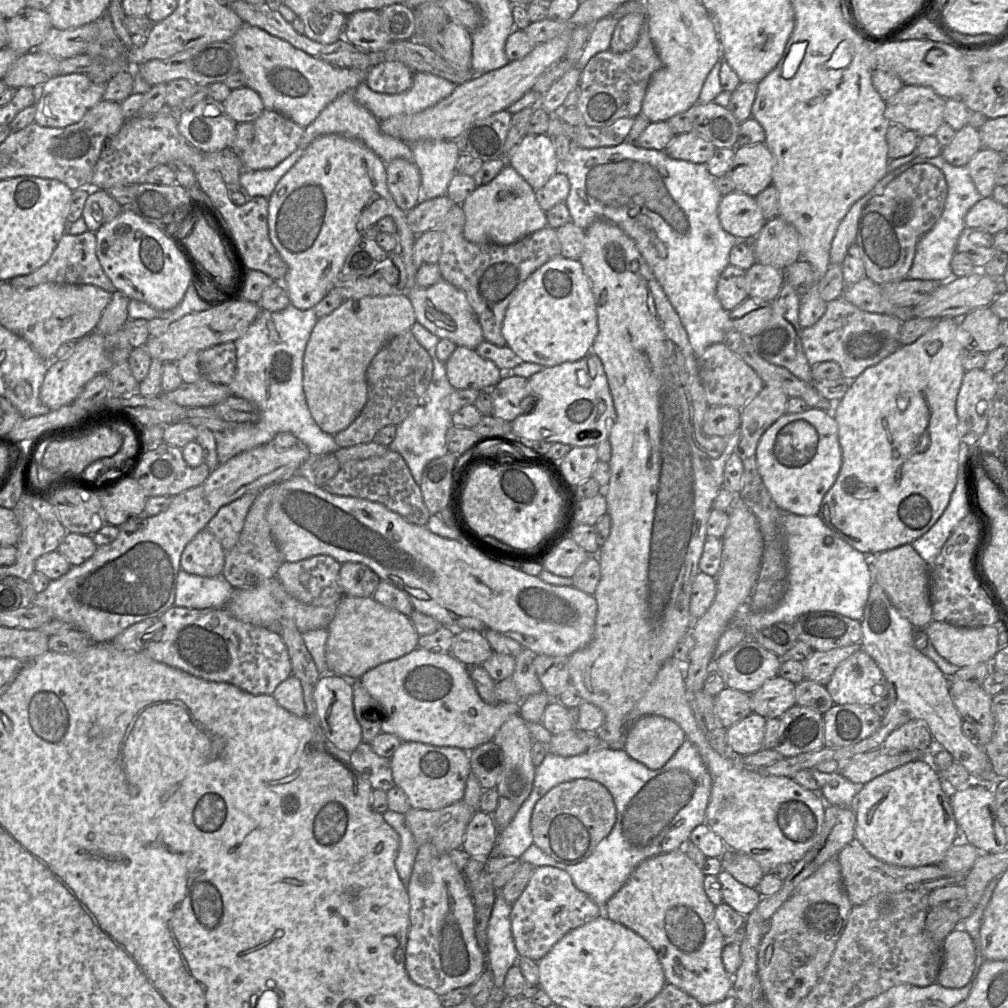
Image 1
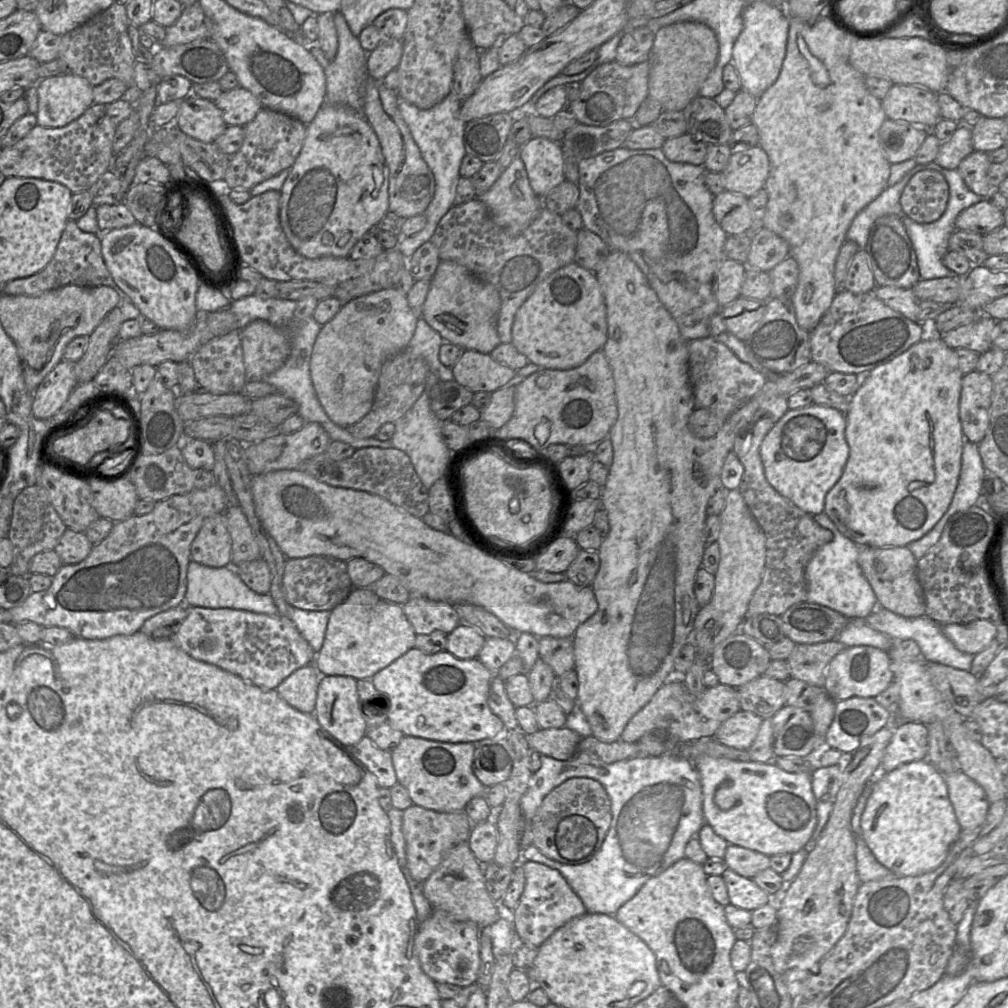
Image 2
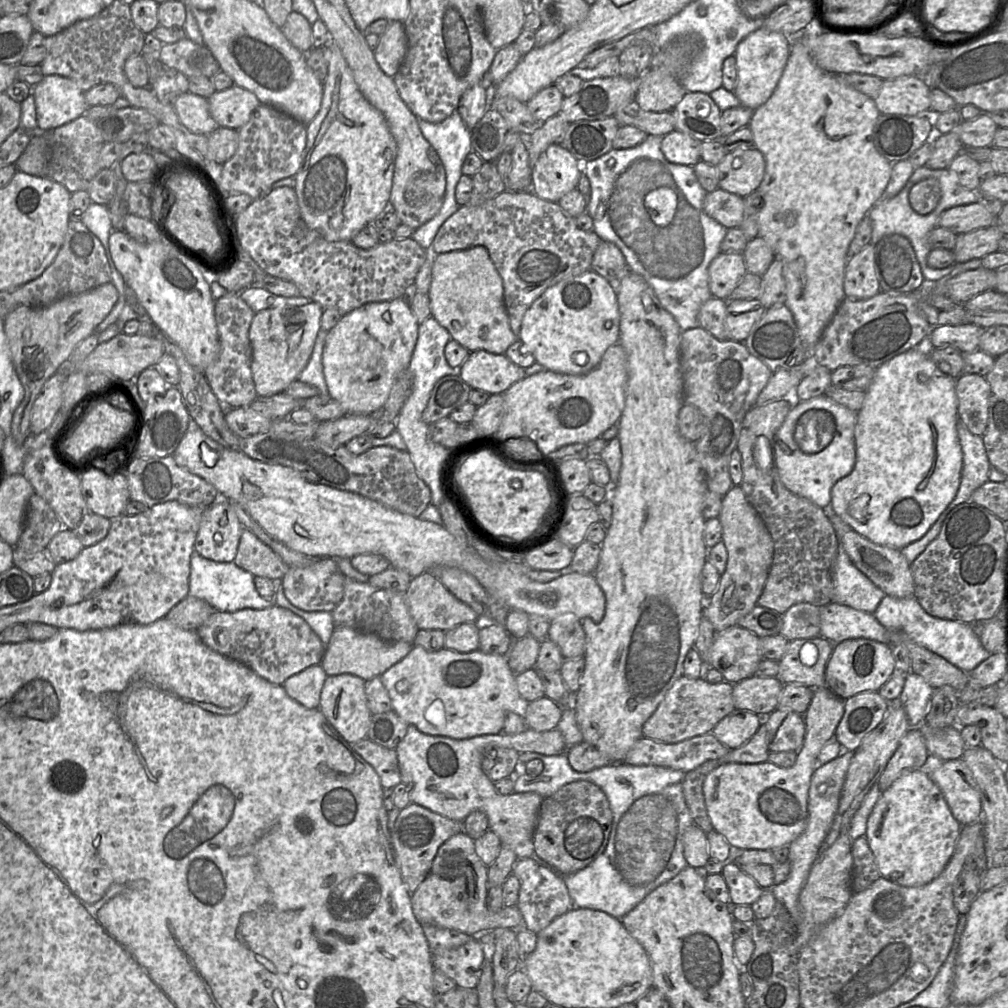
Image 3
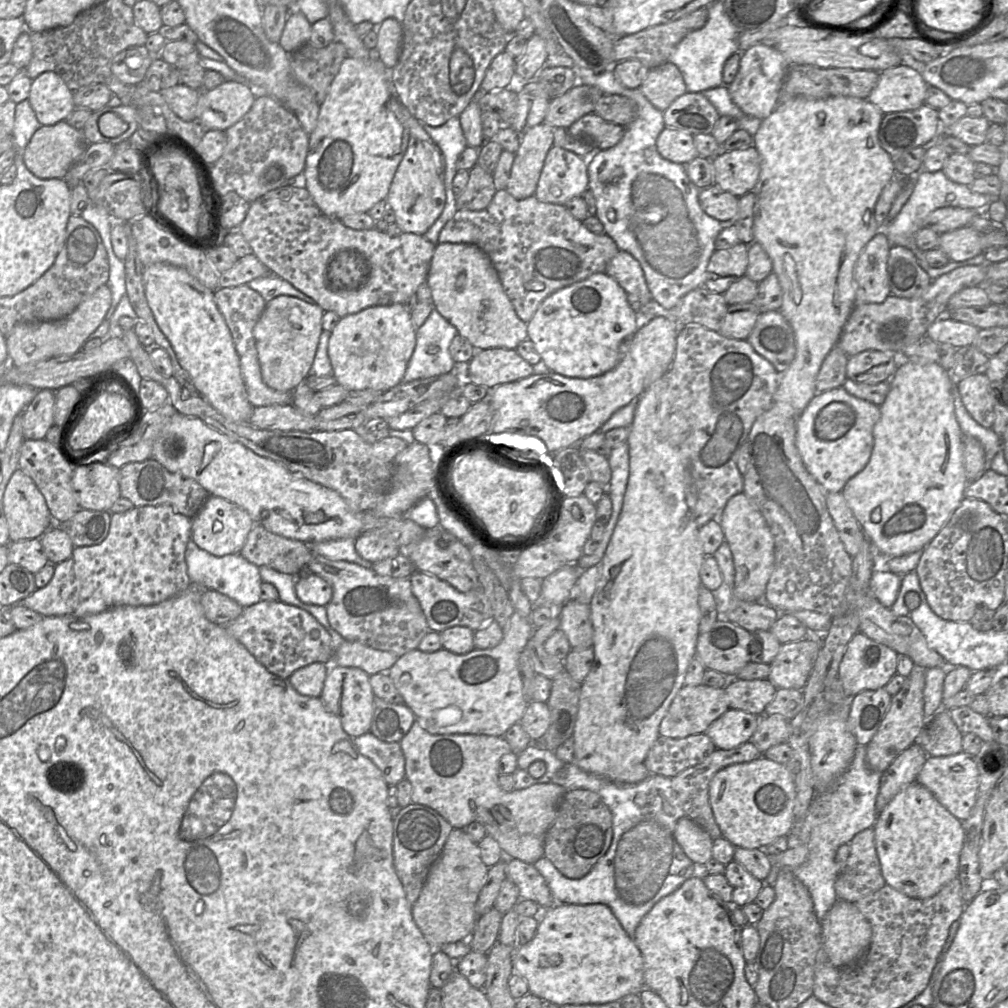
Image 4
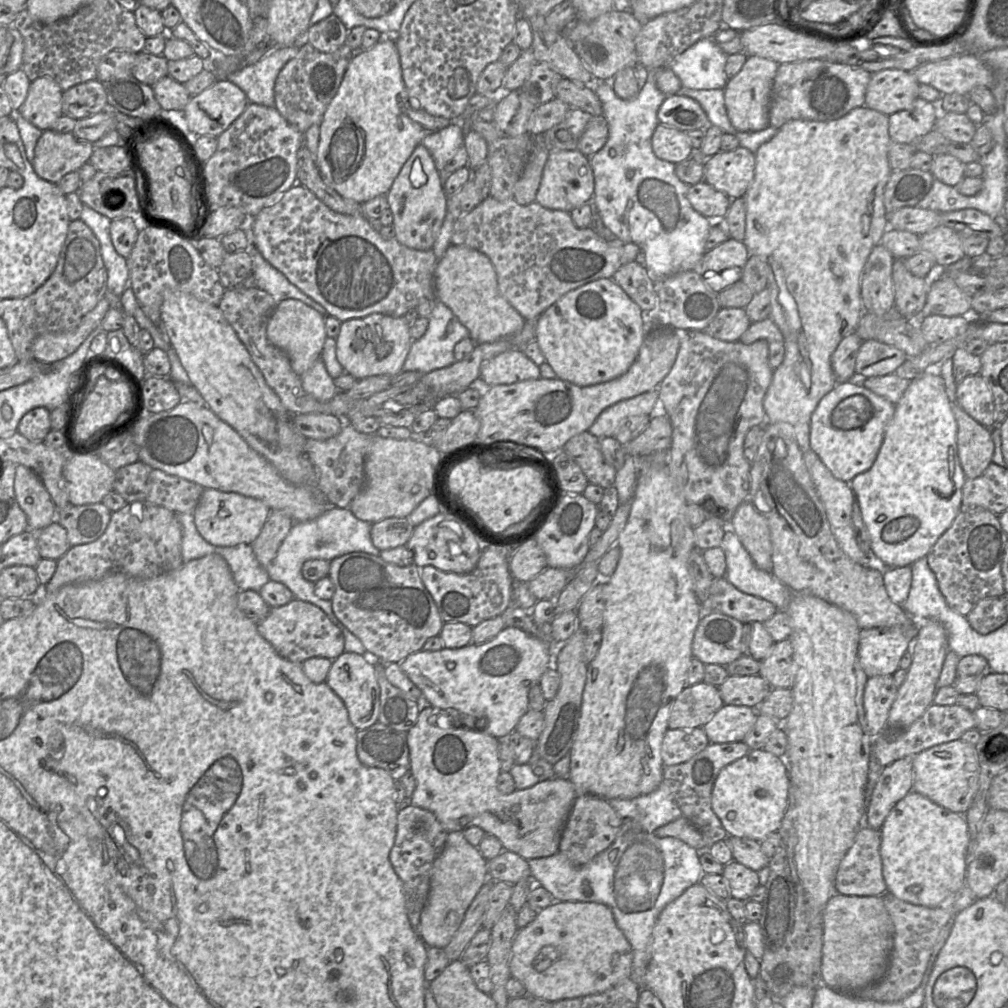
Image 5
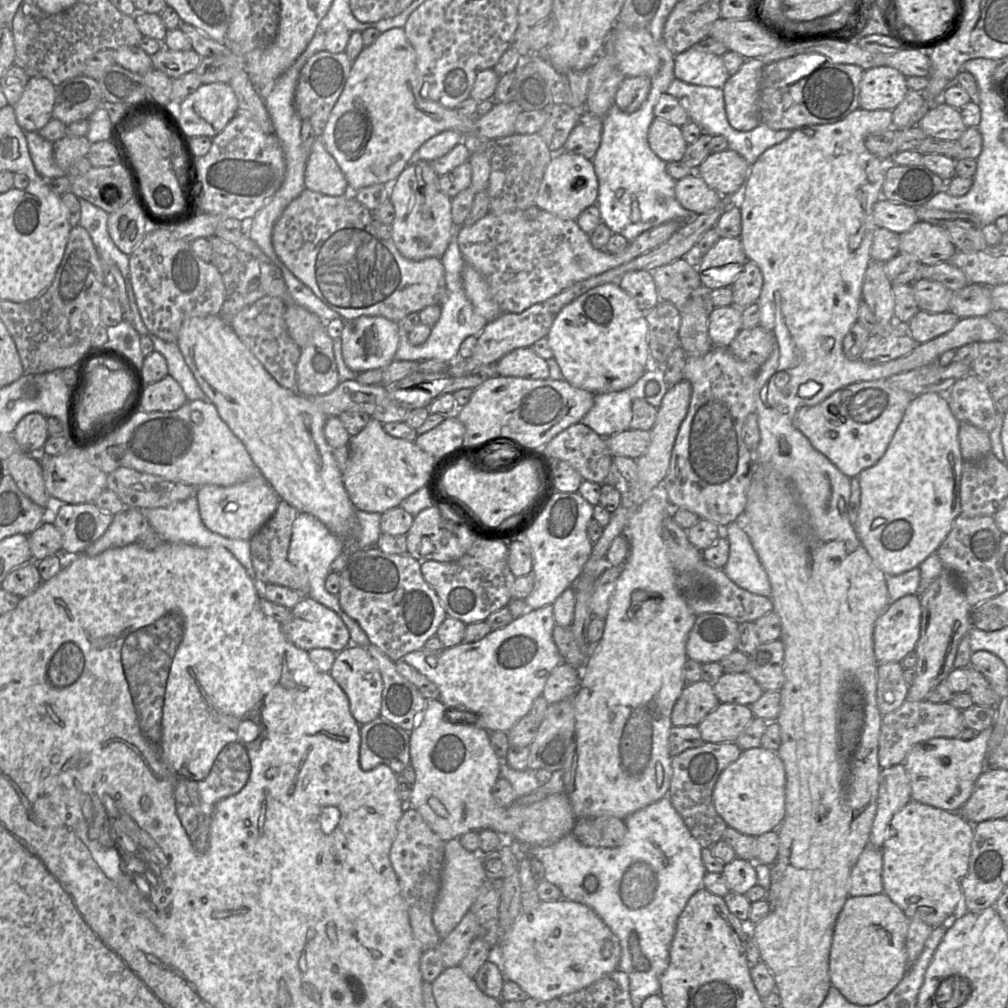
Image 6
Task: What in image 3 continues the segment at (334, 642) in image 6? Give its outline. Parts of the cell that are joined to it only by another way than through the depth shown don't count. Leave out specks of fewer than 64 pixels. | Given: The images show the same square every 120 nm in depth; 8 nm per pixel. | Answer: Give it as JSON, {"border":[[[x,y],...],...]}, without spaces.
{"border":[[[277,605],[263,610],[215,611],[196,633],[213,651],[246,665],[277,685],[309,666],[320,664],[325,650],[325,645],[304,619]]]}

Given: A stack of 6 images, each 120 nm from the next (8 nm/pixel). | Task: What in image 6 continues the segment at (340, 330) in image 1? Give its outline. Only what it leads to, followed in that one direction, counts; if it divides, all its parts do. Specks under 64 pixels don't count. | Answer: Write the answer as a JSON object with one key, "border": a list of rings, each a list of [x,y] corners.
{"border":[[[359,316],[346,321],[340,336],[345,364],[355,373],[386,368],[394,360],[400,333],[399,323],[383,316]]]}

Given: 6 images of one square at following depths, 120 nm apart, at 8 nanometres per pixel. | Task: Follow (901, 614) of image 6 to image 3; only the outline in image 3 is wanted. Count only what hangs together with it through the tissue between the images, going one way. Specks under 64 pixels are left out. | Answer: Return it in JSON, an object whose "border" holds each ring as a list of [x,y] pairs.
{"border":[[[848,639],[834,646],[824,675],[824,685],[846,700],[862,692],[877,692],[896,673],[892,646],[874,640]]]}

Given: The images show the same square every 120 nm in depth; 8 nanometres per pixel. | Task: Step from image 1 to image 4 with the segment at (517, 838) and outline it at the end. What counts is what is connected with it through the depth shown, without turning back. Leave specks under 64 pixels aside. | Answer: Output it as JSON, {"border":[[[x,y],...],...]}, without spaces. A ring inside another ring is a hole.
{"border":[[[531,744],[518,755],[517,770],[514,776],[514,789],[522,790],[537,784],[556,784],[567,791],[585,789],[599,795],[609,808],[612,815],[613,837],[606,854],[601,857],[593,868],[580,879],[569,879],[563,876],[555,866],[545,857],[540,858],[533,866],[544,878],[555,904],[604,904],[607,905],[622,928],[634,941],[635,930],[642,918],[663,897],[673,893],[688,878],[699,872],[699,867],[693,863],[684,853],[674,837],[677,821],[685,816],[684,809],[672,787],[671,778],[649,774],[643,781],[634,785],[622,785],[587,773],[574,763],[566,764],[559,760],[555,752],[546,750],[537,744]],[[535,761],[543,761],[546,764],[546,773],[541,778],[533,778],[528,773],[528,767]],[[565,768],[565,777],[559,776],[559,771]]]}

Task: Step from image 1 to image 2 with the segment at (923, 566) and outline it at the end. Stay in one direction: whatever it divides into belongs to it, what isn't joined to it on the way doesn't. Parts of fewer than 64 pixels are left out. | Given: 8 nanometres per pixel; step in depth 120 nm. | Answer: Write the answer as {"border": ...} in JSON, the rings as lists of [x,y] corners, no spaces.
{"border":[[[860,546],[858,563],[872,587],[880,607],[905,617],[926,616],[926,602],[917,577],[917,562],[908,547]]]}

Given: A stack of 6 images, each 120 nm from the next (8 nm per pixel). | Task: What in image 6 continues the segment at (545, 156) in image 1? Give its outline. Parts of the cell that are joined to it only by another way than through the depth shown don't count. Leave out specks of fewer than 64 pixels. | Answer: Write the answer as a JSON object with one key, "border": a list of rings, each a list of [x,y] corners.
{"border":[[[567,151],[554,153],[545,169],[535,199],[535,205],[558,217],[576,220],[583,210],[595,205],[598,197],[598,179],[592,160]]]}

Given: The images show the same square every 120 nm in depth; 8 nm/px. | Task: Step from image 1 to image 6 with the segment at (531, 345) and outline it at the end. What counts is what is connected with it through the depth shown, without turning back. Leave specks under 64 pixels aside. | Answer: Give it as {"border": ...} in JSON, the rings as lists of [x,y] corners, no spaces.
{"border":[[[618,283],[594,287],[564,306],[547,334],[564,379],[593,394],[633,386],[651,365],[648,323],[637,302]]]}

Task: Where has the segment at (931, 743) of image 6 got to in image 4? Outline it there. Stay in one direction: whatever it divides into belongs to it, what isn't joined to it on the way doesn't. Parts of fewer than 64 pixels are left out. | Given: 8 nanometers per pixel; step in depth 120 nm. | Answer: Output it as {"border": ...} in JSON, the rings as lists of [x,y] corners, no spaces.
{"border":[[[963,751],[945,757],[928,756],[917,776],[917,782],[927,788],[959,821],[965,822],[969,819],[979,788],[979,772],[974,757]]]}

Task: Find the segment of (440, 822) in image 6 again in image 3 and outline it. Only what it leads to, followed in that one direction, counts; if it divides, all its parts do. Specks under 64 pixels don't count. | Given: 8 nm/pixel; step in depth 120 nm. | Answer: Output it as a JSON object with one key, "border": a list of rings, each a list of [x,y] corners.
{"border":[[[410,725],[404,738],[395,748],[401,783],[408,787],[411,803],[423,806],[450,820],[462,823],[470,813],[474,811],[483,812],[487,816],[489,830],[499,837],[502,845],[510,848],[518,859],[531,858],[534,854],[533,837],[538,812],[544,799],[535,793],[513,792],[510,795],[500,795],[496,791],[494,783],[487,778],[482,770],[482,761],[485,757],[485,752],[489,751],[488,747],[513,749],[519,754],[538,753],[544,756],[566,754],[564,738],[558,729],[546,732],[535,732],[527,729],[518,735],[483,735],[456,740],[444,736],[427,735],[420,732],[415,726]]]}

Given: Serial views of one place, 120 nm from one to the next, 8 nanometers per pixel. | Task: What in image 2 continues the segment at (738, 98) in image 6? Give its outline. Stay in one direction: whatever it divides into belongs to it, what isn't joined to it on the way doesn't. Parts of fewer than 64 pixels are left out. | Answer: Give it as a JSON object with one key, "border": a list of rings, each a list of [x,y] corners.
{"border":[[[756,2],[743,12],[743,30],[733,47],[732,64],[740,80],[741,90],[760,97],[777,80],[785,59],[790,28],[784,11],[767,2]]]}

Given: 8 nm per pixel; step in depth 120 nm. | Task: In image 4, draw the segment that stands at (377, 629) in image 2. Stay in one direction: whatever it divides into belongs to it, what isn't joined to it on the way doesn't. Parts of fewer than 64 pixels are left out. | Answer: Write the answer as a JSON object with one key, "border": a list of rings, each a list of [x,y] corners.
{"border":[[[344,640],[325,664],[359,668],[371,676],[388,671],[399,657],[395,653],[374,649],[360,642]]]}

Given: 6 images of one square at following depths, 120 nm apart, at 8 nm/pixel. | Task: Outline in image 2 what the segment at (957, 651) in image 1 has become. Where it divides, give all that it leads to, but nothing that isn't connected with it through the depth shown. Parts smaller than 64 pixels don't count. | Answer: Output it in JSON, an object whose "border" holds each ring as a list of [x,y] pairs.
{"border":[[[988,620],[966,624],[941,624],[944,635],[955,647],[971,655],[986,649],[997,635],[997,626]]]}

